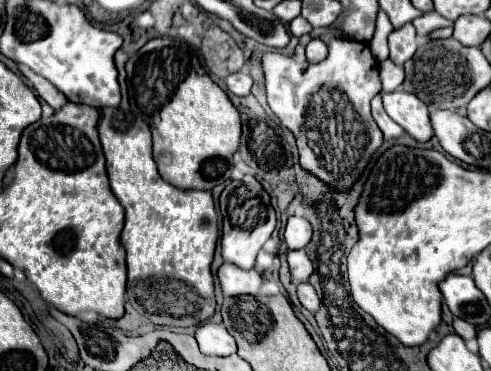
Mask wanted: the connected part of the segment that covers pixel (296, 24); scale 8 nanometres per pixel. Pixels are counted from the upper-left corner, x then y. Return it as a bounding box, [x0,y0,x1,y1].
[289,17,311,37]

